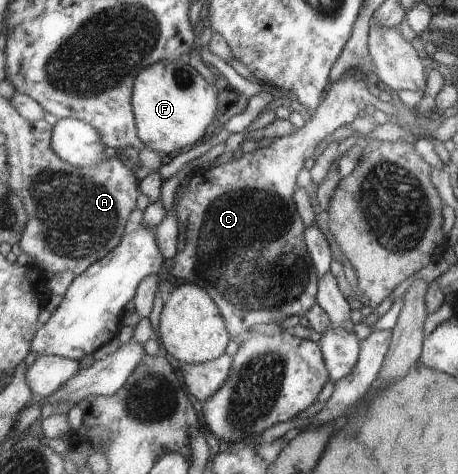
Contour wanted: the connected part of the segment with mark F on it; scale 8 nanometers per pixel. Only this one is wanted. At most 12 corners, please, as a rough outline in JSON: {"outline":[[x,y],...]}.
{"outline":[[187,61],[141,70],[141,141],[169,155],[195,145],[217,97]]}

